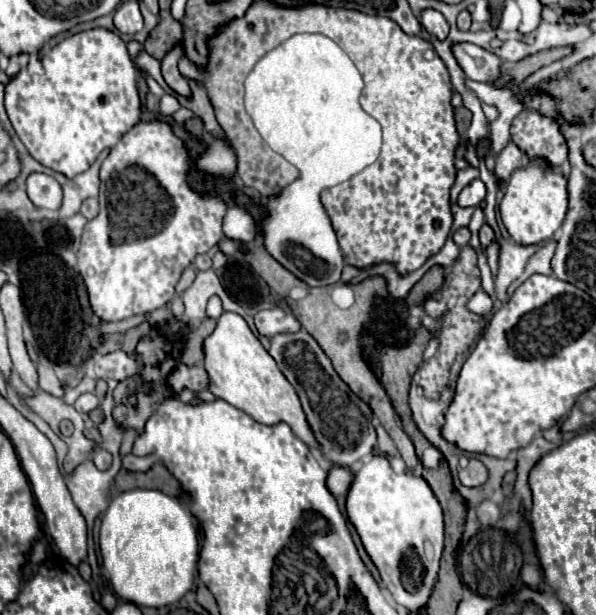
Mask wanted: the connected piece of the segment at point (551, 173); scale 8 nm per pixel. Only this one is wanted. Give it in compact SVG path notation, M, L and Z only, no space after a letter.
M530 159L524 167L518 167L506 185L504 199L500 203L500 217L510 237L518 245L538 245L560 229L568 213L568 181L566 175L554 171L546 159Z

